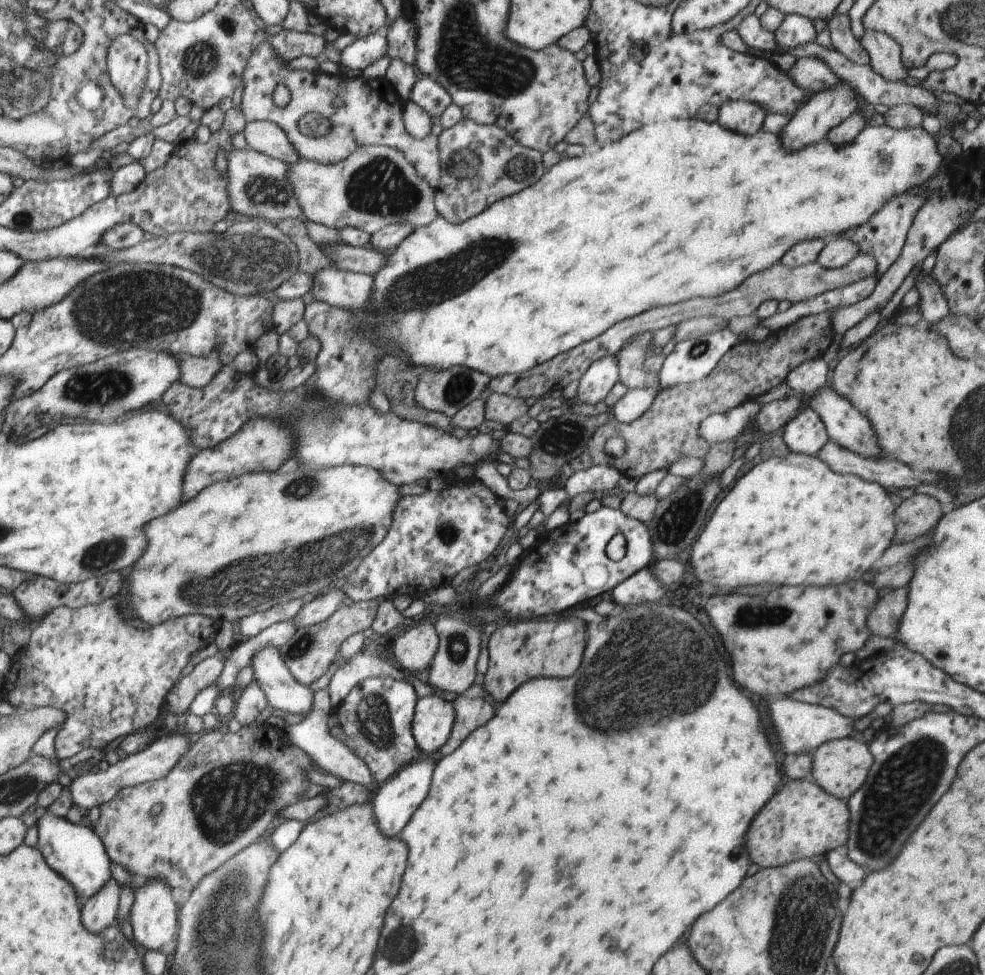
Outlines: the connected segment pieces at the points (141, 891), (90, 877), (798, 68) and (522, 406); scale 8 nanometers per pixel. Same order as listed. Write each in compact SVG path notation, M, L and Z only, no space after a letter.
M141 879L138 890L135 892L134 904L130 910L129 922L134 931L134 939L146 950L163 952L163 948L177 938L178 920L177 904L172 896L172 888L164 880Z
M46 812L38 819L36 826L39 837L37 849L42 852L47 863L52 868L56 868L56 872L72 882L76 894L80 894L83 902L92 898L96 892L104 890L104 886L113 876L112 870L110 870L112 862L110 862L110 856L107 854L106 844L95 834L89 824L86 822L72 824L65 817Z
M806 56L796 60L787 76L800 88L804 88L810 95L822 90L830 90L832 86L842 84L844 80L834 74L834 70L812 56Z
M494 392L486 400L485 419L509 426L516 419L528 414L528 410L524 399Z

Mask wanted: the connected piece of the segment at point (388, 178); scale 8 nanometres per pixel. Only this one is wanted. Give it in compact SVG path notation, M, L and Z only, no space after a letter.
M364 145L356 148L348 158L335 164L319 164L310 159L290 164L290 184L304 212L304 220L330 228L356 228L368 235L375 234L386 226L408 222L412 228L421 228L432 223L439 215L435 208L435 190L420 178L414 166L406 160L400 150L386 145Z

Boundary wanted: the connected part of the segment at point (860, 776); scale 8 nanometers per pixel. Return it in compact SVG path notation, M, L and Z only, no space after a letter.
M845 737L822 744L812 754L812 771L810 774L824 792L828 792L828 794L847 802L848 798L855 794L856 790L859 790L860 786L864 784L873 765L874 758L867 744L851 737Z

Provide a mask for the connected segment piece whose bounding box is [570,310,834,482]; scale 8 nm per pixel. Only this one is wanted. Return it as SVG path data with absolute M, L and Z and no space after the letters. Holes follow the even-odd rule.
M830 310L820 314L810 314L810 316L801 318L793 324L786 326L786 328L771 332L764 342L749 340L739 342L727 354L724 354L724 357L718 362L716 369L709 376L706 376L704 380L688 385L661 388L658 394L656 394L656 398L654 398L652 404L650 404L650 408L648 408L638 420L627 424L613 419L607 424L600 426L596 432L594 432L594 436L590 438L588 448L586 448L578 458L574 458L574 460L570 462L570 467L576 472L595 465L612 465L621 475L625 475L638 482L639 479L650 472L662 468L668 470L668 466L670 466L672 462L680 460L682 456L704 459L706 452L710 450L712 444L698 436L702 420L705 420L708 416L712 416L712 414L730 412L730 410L742 404L758 399L761 395L766 394L769 390L778 386L778 384L785 382L788 374L800 366L800 364L821 358L827 352L828 348L830 348L834 339L834 332L830 320L832 320L832 312L830 312ZM611 437L621 437L625 440L626 448L621 457L610 457L605 452L605 443Z

